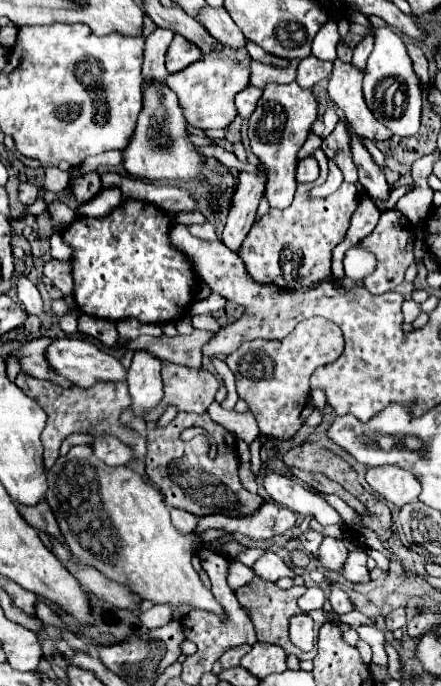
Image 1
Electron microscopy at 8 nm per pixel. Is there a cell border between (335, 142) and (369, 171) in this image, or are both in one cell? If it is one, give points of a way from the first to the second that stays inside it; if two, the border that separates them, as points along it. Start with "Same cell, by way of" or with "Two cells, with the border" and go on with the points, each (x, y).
Two cells, with the border (351, 132), (350, 151), (352, 154), (352, 159), (354, 160), (354, 163), (357, 167), (359, 183)

